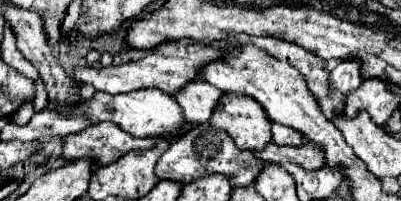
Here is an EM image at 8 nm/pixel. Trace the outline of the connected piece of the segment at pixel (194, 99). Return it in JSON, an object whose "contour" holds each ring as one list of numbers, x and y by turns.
{"contour":[[197,79,197,81,185,85,181,91,177,91,175,99,181,105,181,109,185,111,185,119,189,119,189,123,207,125,221,95,223,95,223,91,209,85,207,81]]}

